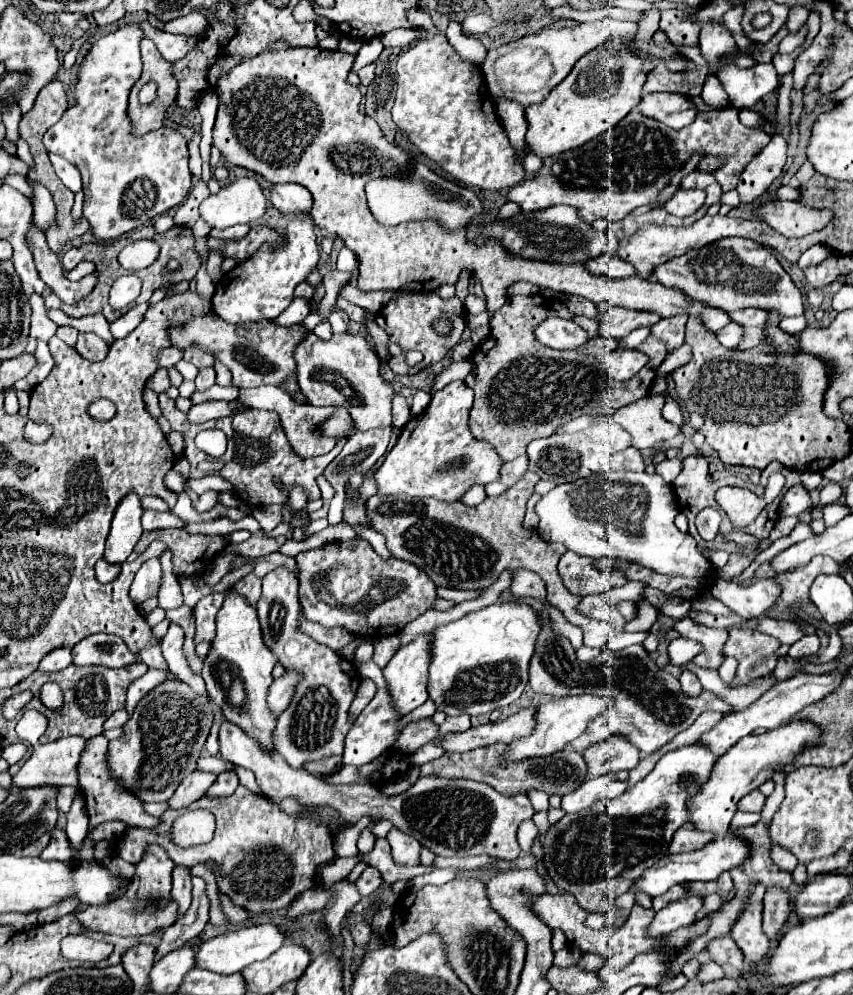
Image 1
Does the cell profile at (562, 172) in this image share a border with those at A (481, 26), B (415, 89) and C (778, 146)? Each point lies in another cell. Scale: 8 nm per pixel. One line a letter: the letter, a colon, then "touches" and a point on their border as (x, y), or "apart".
A: apart
B: touches (515, 184)
C: touches (751, 160)

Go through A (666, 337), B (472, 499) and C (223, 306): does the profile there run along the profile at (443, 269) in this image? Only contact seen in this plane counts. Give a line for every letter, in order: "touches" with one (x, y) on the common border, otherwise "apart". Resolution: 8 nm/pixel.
A: touches (676, 314)
B: apart
C: touches (312, 218)

